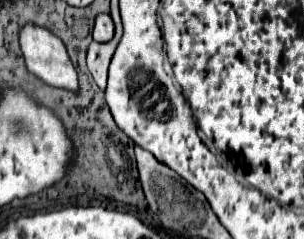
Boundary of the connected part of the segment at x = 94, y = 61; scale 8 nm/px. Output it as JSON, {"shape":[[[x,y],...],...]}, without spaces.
{"shape":[[[118,25],[116,35],[114,35],[112,41],[108,41],[108,43],[96,43],[96,41],[92,41],[90,47],[88,47],[88,69],[90,69],[94,81],[96,81],[96,85],[100,89],[106,87],[108,65],[110,65],[110,59],[112,59],[114,51],[116,51],[120,35],[122,35],[122,31],[120,31],[120,25]]]}

